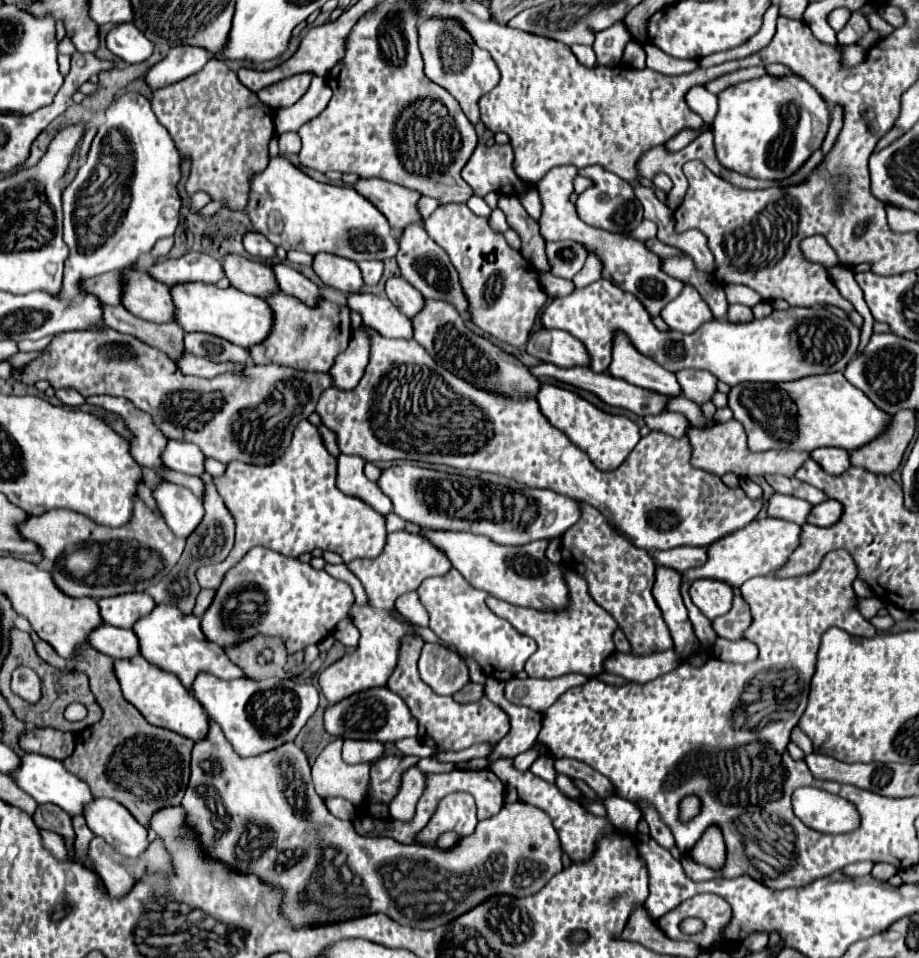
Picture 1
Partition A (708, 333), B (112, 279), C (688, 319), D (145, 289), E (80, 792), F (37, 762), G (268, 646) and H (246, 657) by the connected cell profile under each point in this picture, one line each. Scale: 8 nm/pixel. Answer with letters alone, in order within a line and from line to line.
A
B
C
D
E F
G H

